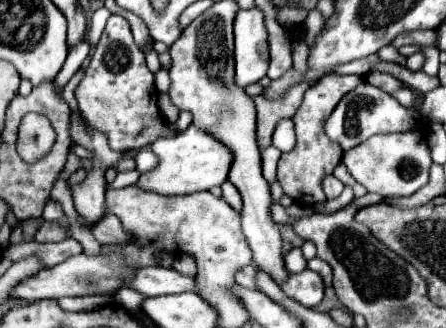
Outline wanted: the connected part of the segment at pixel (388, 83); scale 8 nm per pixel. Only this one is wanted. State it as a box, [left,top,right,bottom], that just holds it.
[365,71,401,92]

